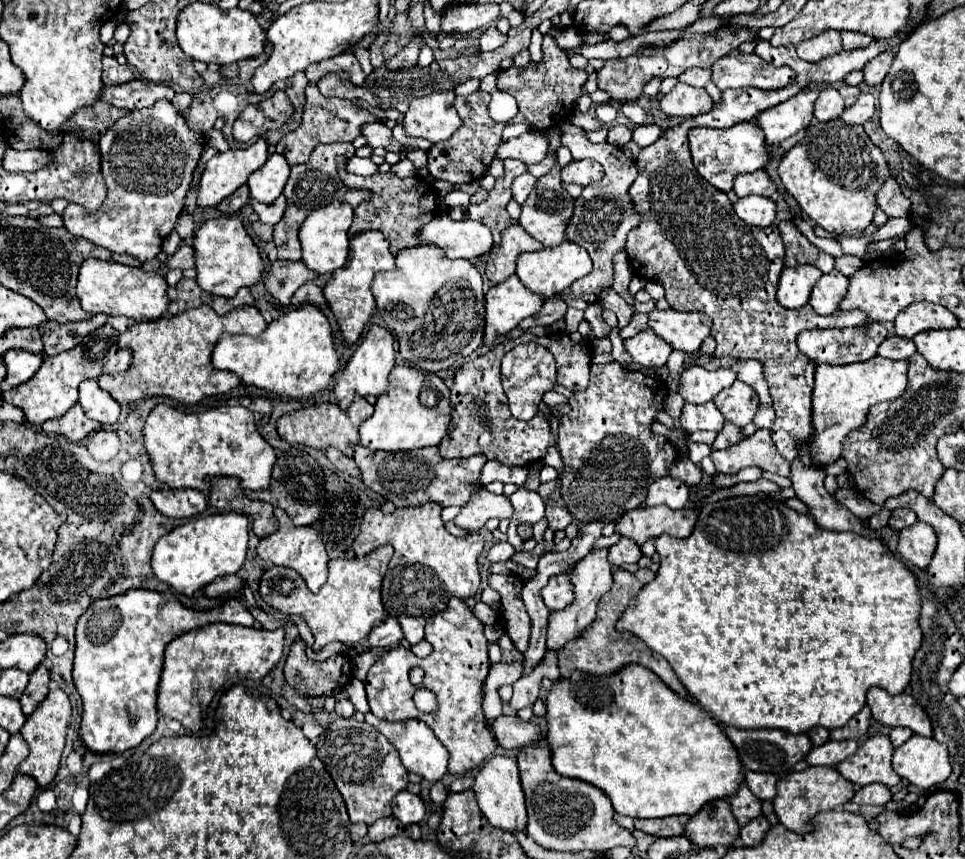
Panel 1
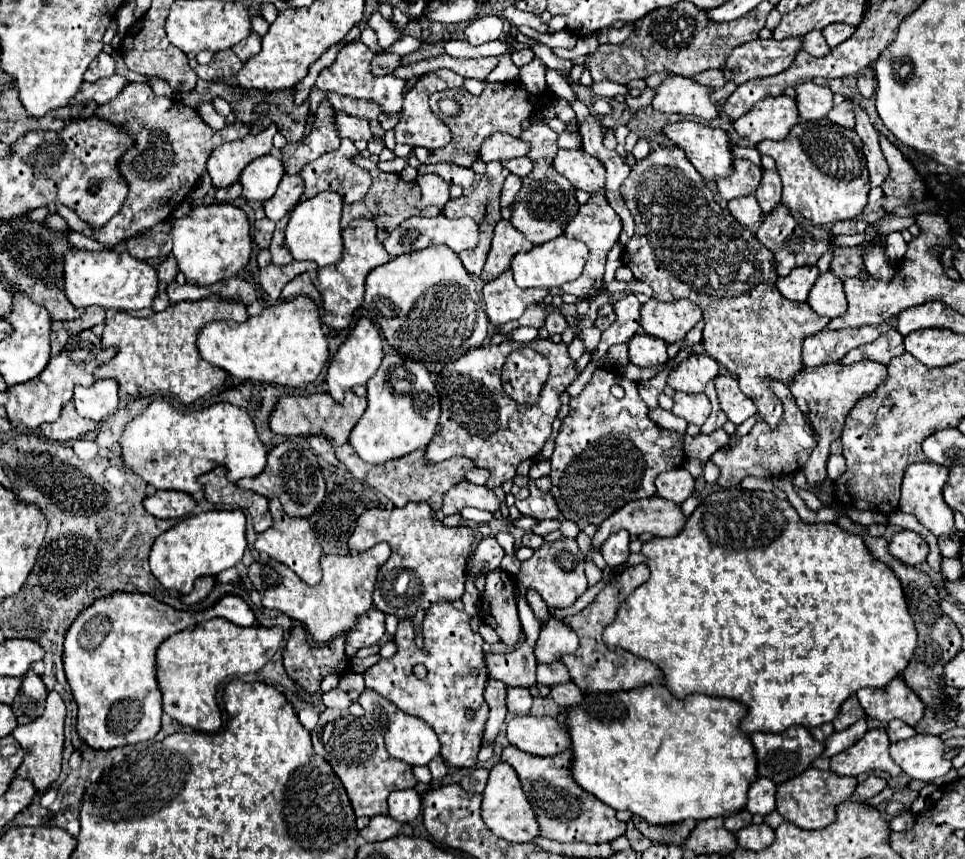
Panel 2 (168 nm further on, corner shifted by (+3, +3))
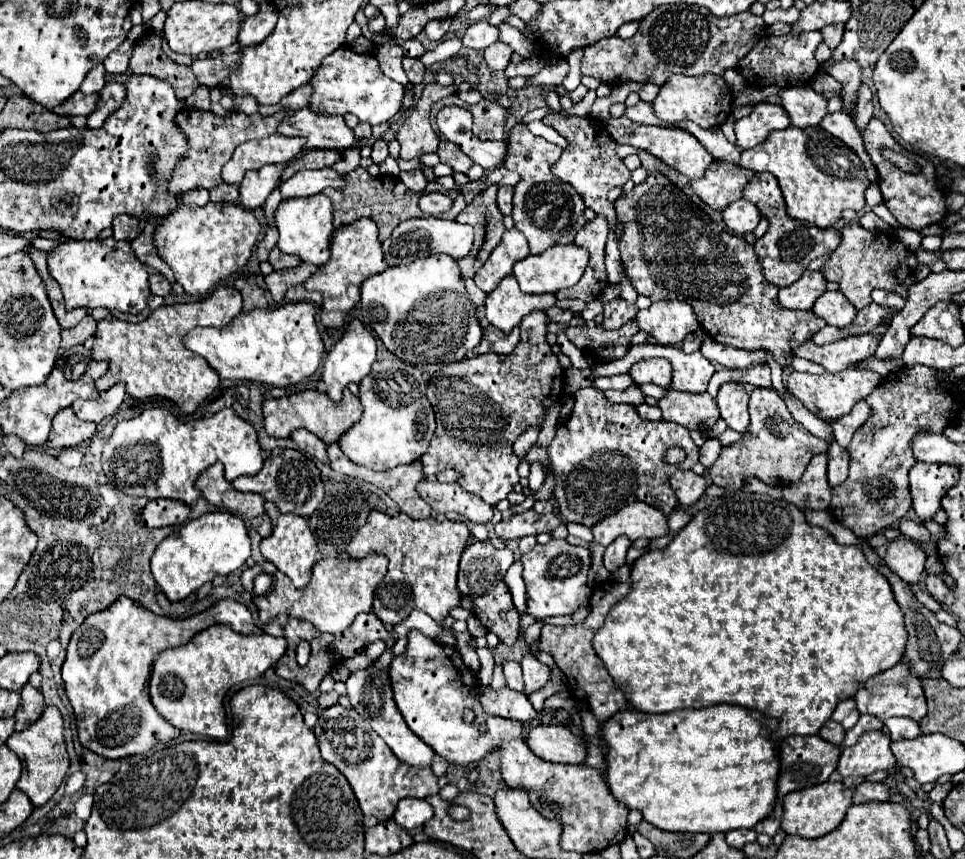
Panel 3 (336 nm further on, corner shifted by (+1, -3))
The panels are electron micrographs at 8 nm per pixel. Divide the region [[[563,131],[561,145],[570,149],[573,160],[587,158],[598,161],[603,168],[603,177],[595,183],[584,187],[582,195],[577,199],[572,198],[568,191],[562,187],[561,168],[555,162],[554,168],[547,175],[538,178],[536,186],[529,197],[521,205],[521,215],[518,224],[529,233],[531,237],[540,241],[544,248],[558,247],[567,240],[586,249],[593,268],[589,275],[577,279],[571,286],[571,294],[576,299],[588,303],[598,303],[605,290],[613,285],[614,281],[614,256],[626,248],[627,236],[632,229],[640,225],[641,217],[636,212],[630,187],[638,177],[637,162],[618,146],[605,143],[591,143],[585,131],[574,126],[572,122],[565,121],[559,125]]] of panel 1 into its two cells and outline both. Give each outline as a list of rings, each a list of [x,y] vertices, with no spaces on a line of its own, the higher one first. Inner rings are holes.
[[[565,121],[559,125],[563,131],[561,145],[570,149],[573,160],[587,158],[598,161],[603,168],[603,177],[595,183],[584,187],[582,195],[574,199],[574,210],[568,226],[566,226],[566,240],[575,243],[586,249],[590,259],[593,261],[593,268],[589,275],[577,279],[571,286],[571,294],[576,299],[582,299],[588,303],[598,303],[605,290],[613,285],[614,281],[614,256],[626,248],[627,236],[632,229],[640,225],[641,217],[636,212],[630,187],[638,177],[637,162],[618,146],[605,143],[591,143],[586,137],[585,131],[574,126],[572,122]]]
[[[555,162],[554,168],[547,175],[538,178],[536,186],[531,191],[529,197],[521,205],[521,215],[518,224],[529,233],[531,237],[540,241],[544,248],[558,247],[566,240],[565,231],[574,210],[574,198],[562,187],[561,168]]]

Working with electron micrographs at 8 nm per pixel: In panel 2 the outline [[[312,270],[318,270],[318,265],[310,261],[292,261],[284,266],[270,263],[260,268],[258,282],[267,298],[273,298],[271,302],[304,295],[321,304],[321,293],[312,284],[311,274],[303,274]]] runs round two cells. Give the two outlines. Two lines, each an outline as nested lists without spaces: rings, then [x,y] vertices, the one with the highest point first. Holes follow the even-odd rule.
[[[292,261],[291,264],[277,266],[270,263],[264,268],[260,268],[258,282],[267,298],[273,298],[271,302],[279,302],[282,297],[283,287],[289,281],[304,272],[318,270],[318,265],[310,261]]]
[[[301,274],[289,281],[289,283],[283,287],[281,300],[292,299],[292,297],[299,295],[311,297],[314,302],[321,304],[321,293],[319,293],[319,290],[312,284],[311,274]]]

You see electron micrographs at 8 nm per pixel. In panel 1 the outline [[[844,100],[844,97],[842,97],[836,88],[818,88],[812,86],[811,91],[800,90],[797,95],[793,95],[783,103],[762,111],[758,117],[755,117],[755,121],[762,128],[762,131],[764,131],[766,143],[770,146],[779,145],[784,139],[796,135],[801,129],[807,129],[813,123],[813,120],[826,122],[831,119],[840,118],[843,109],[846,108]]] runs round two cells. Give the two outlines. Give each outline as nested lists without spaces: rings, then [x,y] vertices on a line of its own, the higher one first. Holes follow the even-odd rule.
[[[812,86],[811,91],[800,90],[797,95],[755,117],[757,125],[764,131],[766,143],[779,145],[801,129],[807,129],[815,120],[814,104],[819,95],[820,88],[816,86]]]
[[[833,87],[820,88],[820,95],[814,104],[814,118],[818,122],[826,122],[840,118],[846,108],[844,97]]]

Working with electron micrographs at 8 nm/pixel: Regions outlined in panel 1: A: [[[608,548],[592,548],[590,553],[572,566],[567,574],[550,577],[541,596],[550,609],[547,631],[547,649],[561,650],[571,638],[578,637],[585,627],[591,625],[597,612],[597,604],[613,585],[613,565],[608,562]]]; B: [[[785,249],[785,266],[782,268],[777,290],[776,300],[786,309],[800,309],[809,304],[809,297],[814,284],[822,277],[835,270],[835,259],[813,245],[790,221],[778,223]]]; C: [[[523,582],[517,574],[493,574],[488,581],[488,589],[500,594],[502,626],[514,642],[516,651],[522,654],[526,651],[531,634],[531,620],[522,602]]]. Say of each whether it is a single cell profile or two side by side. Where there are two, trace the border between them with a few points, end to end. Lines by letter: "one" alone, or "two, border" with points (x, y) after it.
A: two, border (568, 573), (569, 581), (573, 585), (573, 601), (563, 609), (551, 611)
B: two, border (785, 266), (800, 263), (812, 264), (822, 273)
C: one

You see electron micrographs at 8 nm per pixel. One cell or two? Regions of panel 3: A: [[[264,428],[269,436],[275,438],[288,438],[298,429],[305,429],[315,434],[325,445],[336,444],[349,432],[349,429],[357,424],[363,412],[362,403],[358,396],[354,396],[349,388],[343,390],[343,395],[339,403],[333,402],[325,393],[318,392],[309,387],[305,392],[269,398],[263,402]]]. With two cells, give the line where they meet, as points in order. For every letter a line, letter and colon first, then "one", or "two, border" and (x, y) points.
A: one

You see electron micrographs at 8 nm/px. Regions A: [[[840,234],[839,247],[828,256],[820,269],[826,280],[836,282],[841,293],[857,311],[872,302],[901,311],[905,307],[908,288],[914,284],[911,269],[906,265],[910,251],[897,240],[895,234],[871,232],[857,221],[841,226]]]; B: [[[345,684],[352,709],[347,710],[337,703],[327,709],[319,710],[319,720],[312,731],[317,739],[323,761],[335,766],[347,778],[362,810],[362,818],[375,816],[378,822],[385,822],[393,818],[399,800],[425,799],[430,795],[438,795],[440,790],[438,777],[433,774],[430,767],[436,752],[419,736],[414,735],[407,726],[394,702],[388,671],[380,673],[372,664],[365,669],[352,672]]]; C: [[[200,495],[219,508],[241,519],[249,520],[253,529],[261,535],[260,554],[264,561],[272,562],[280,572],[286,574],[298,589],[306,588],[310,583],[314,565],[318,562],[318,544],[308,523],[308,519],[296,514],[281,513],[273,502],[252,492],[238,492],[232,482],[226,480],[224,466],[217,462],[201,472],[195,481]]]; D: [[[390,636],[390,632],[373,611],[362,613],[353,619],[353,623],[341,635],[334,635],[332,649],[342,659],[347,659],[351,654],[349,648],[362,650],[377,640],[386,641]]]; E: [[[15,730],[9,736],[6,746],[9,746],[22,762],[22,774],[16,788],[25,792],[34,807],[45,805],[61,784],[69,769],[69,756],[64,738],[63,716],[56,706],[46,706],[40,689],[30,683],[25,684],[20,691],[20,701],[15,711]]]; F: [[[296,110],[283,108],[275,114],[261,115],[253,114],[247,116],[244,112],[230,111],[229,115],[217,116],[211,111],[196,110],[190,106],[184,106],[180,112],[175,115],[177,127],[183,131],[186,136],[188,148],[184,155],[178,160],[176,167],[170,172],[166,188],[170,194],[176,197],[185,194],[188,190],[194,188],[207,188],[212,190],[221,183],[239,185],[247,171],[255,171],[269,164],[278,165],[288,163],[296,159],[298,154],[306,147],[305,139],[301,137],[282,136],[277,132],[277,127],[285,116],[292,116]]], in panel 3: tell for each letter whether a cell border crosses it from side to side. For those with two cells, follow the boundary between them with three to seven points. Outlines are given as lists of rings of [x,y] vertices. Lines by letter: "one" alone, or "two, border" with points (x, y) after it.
A: two, border (905, 298), (896, 292), (876, 287), (870, 293), (872, 301)
B: two, border (352, 709), (370, 726), (400, 761), (410, 766), (429, 767)
C: two, border (265, 500), (263, 509), (270, 520), (271, 533), (262, 538)
D: one
E: two, border (46, 706), (34, 723), (16, 732)
F: two, border (276, 132), (241, 143), (221, 168), (220, 178), (223, 182)

